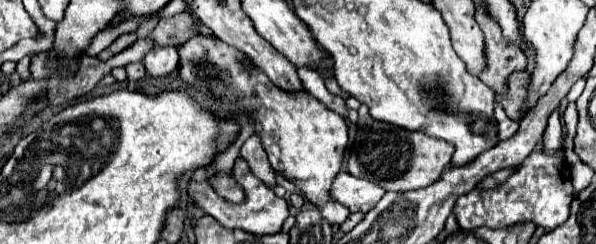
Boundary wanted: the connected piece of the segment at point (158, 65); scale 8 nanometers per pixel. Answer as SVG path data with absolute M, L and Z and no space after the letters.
M156 48L150 54L146 54L144 66L152 78L166 78L178 66L178 52L176 48Z

